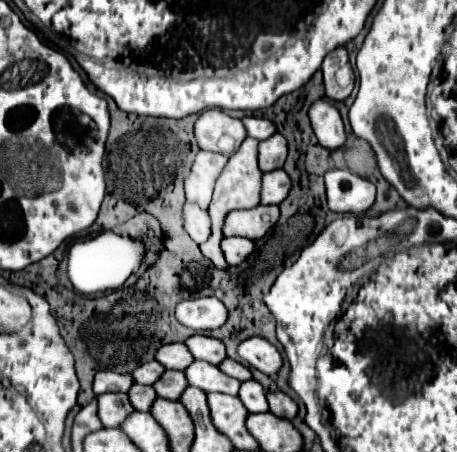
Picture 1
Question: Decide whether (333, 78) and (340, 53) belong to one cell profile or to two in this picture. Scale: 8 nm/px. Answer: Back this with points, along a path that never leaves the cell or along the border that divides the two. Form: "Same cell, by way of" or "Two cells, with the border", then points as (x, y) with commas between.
Same cell, by way of (330, 76)

